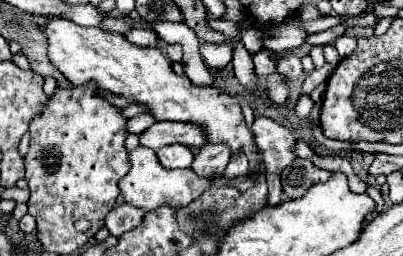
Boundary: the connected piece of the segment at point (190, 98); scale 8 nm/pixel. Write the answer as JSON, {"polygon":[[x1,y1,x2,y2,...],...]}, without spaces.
{"polygon":[[64,17,48,19,42,31,48,39,50,63,54,63,72,85,96,81,104,91,130,97,136,103,146,103,156,121,200,123,206,127,212,143,226,141,232,153,242,149,250,159,250,173,260,173,258,147,244,125,238,97,230,97,214,87,194,87,188,77,180,77,172,71,172,63,158,47,134,47,134,43,120,33,108,33,100,27,80,27]]}

